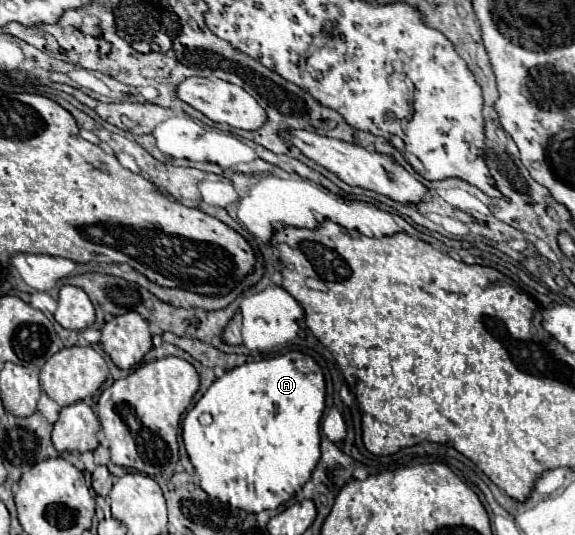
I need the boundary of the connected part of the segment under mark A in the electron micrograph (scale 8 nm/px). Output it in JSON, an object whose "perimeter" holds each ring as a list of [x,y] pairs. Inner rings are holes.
{"perimeter":[[[290,351],[290,353],[284,353],[284,355],[276,355],[276,357],[268,357],[268,359],[262,359],[262,361],[246,363],[242,367],[226,371],[224,377],[216,379],[210,385],[210,389],[202,395],[202,399],[186,413],[184,425],[182,425],[182,439],[184,439],[184,445],[186,445],[188,457],[194,465],[194,469],[196,469],[196,475],[200,477],[200,487],[210,497],[214,497],[222,503],[228,503],[232,507],[250,511],[250,513],[260,513],[260,511],[266,511],[266,509],[280,507],[282,503],[286,503],[290,497],[294,497],[304,487],[304,483],[310,479],[310,475],[312,475],[312,471],[314,471],[314,467],[320,459],[320,419],[322,419],[322,413],[324,413],[324,375],[322,375],[318,363],[310,355],[304,355],[300,351]],[[202,413],[212,415],[210,425],[200,425],[198,417]]]}

